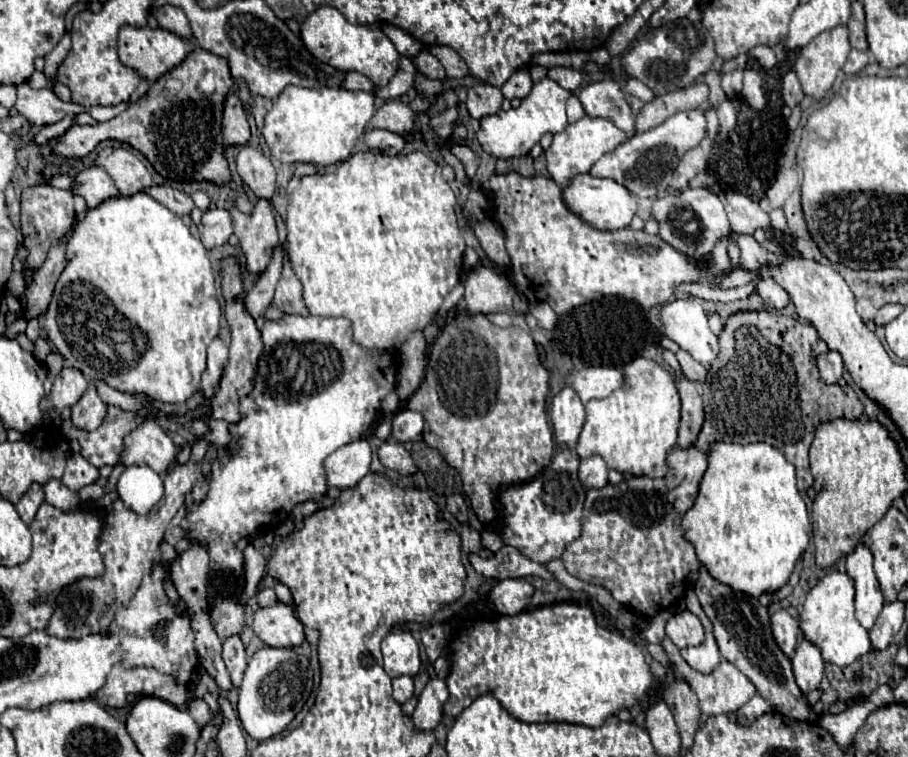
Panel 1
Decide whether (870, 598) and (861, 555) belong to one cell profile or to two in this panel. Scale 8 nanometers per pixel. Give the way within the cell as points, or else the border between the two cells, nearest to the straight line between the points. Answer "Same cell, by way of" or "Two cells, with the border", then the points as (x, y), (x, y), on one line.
Same cell, by way of (870, 583)

